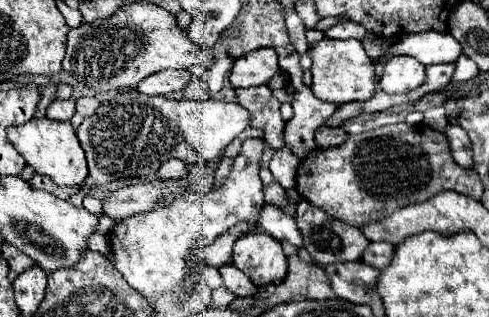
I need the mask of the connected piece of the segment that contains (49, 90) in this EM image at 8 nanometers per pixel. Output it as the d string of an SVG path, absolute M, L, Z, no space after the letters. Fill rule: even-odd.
M46 84L44 88L42 88L42 98L38 104L38 110L34 116L34 119L44 118L46 114L46 109L50 105L50 102L54 100L54 94L56 94L56 90L58 90L58 86L60 84Z

